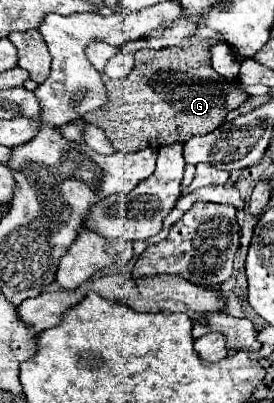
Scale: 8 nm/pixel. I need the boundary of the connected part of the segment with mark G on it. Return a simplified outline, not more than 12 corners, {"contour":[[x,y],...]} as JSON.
{"contour":[[206,41],[138,51],[84,115],[116,151],[188,141],[248,95]]}

